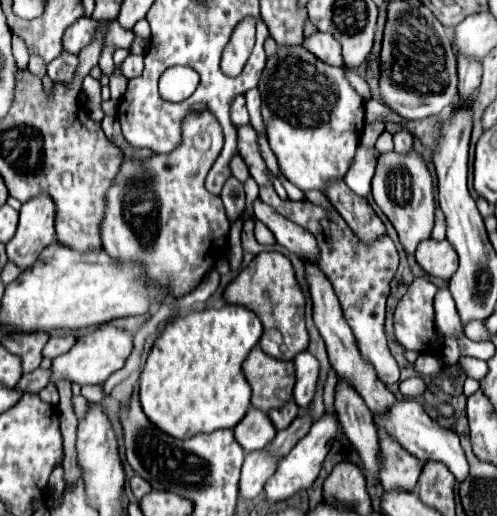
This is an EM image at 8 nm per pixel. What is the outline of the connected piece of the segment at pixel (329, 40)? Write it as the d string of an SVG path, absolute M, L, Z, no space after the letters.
M318 32L318 34L310 36L310 38L306 38L304 46L316 58L320 58L326 64L332 64L332 66L342 66L344 64L344 60L342 60L342 48L340 48L338 40L332 34L328 34L328 32Z

